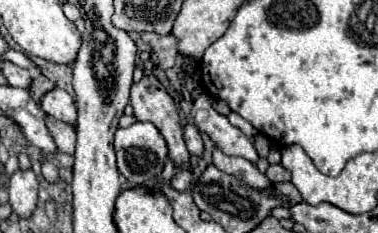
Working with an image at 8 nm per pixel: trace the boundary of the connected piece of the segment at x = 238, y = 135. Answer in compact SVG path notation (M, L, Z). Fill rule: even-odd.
M203 94L195 100L191 116L193 116L193 122L199 128L199 132L207 134L215 142L215 146L219 150L223 150L225 154L241 156L241 158L247 158L249 162L259 160L257 150L251 144L251 140L239 128L235 128L225 116L221 116L219 112L213 110L209 96Z

